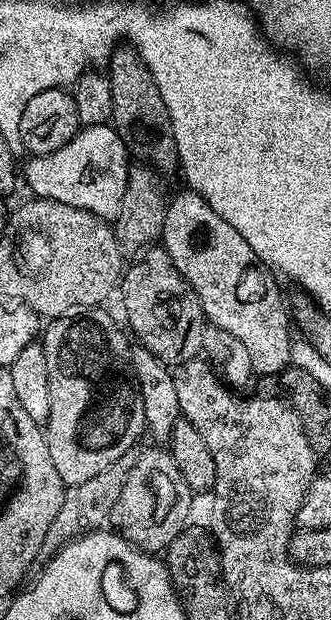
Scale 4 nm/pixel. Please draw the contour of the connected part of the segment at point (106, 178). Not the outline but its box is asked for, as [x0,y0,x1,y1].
[23,127,131,219]

